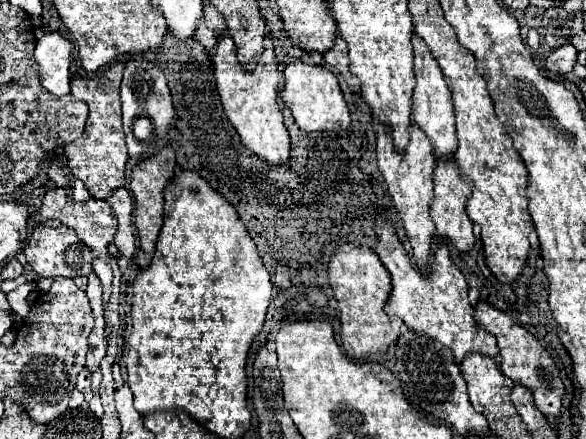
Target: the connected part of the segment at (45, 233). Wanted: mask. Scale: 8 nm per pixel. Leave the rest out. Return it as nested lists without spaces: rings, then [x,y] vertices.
[[[41,223],[33,229],[29,243],[23,249],[27,263],[35,273],[41,277],[77,277],[77,275],[89,275],[93,271],[91,267],[91,251],[73,229],[65,229],[65,225],[53,225],[53,223]]]

